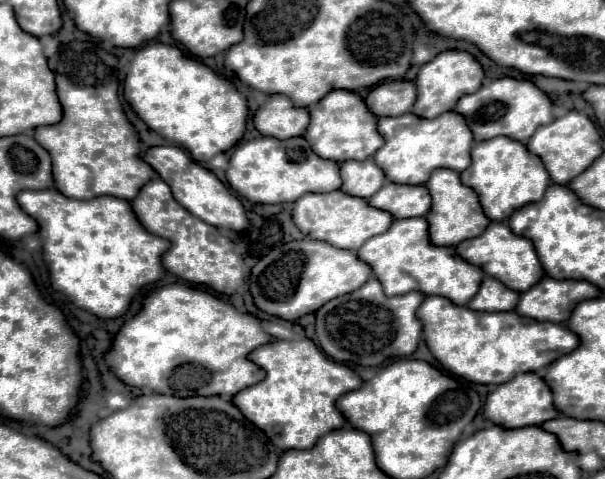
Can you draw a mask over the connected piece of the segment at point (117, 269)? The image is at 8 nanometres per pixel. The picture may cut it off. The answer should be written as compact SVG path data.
M49 188L23 190L17 194L17 202L39 224L53 288L99 318L123 316L141 290L167 274L161 258L169 250L169 242L147 232L127 200L115 196L75 200Z

